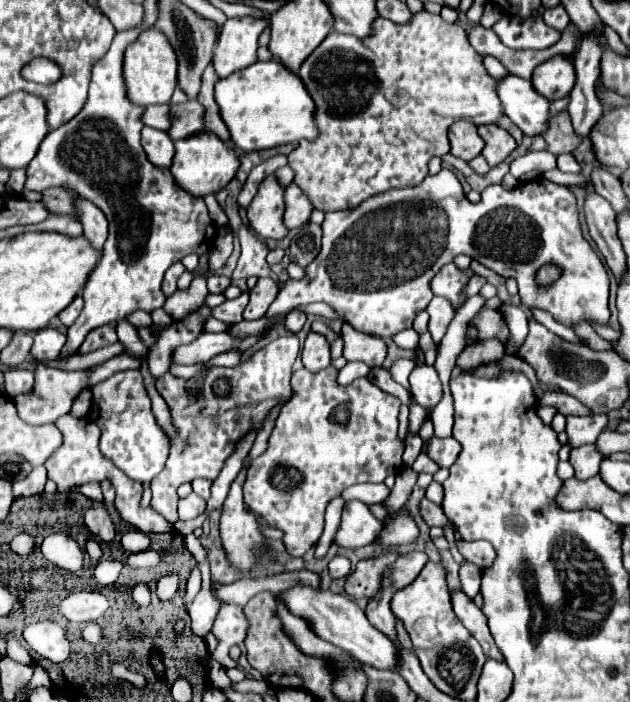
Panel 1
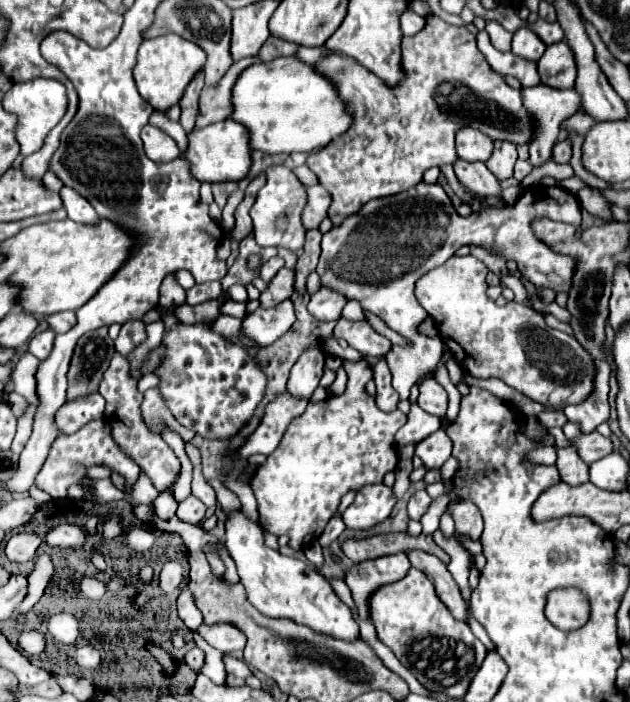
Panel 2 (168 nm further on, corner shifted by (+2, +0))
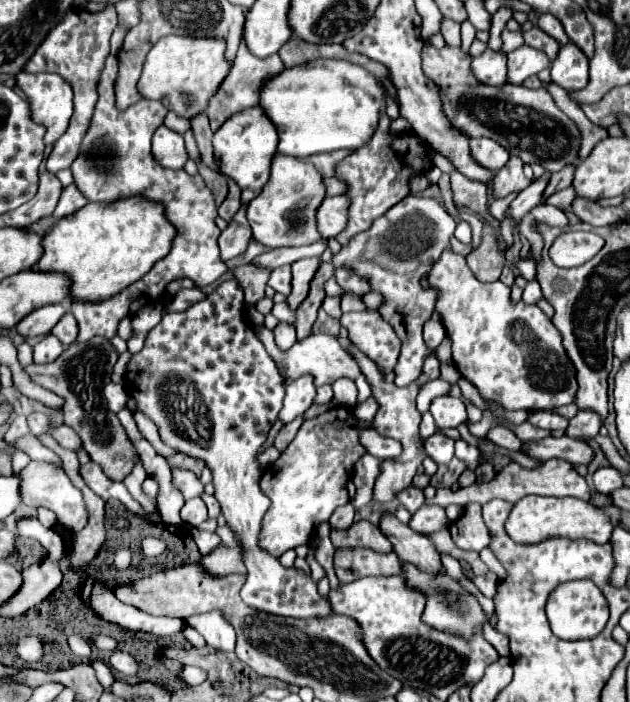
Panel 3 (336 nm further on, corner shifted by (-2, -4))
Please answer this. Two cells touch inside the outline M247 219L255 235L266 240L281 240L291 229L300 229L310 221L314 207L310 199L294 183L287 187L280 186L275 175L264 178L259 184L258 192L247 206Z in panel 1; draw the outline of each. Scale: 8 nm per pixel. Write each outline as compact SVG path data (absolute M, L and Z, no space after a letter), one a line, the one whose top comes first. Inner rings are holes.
M275 175L261 181L258 192L246 209L250 228L258 237L266 240L281 240L290 232L283 220L286 210L284 187L277 183Z
M294 183L284 187L284 224L290 231L291 229L300 229L303 225L307 225L310 221L311 212L314 207L311 205L310 199L300 190L300 186Z

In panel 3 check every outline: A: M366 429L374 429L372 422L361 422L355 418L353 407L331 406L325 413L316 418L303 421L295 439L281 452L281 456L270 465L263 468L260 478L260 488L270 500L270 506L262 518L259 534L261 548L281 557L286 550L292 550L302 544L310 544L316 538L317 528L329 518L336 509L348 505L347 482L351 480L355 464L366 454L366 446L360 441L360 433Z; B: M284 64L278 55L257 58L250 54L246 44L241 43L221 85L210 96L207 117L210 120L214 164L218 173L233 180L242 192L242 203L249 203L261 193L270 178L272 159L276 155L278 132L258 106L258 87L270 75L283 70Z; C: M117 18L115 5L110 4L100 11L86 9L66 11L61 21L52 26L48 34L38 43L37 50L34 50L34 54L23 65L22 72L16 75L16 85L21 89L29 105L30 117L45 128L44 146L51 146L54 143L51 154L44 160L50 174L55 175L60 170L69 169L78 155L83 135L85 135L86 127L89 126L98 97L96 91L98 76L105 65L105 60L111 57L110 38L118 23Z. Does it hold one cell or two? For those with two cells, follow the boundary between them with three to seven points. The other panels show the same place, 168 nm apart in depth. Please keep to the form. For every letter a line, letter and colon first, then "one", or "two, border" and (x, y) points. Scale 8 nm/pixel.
A: one
B: two, border (257, 105), (228, 117), (214, 131)
C: two, border (22, 71), (57, 73), (70, 86), (73, 111), (66, 129), (53, 142)

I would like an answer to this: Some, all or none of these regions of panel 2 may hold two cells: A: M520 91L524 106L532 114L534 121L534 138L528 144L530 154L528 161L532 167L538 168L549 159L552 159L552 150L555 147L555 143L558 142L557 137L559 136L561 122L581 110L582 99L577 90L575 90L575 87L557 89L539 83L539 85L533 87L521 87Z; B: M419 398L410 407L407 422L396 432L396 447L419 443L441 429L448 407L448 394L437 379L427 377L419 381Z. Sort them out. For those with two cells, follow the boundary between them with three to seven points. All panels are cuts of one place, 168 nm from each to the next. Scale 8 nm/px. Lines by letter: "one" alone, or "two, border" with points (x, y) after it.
A: one
B: two, border (415, 404), (424, 411), (437, 415), (441, 419)

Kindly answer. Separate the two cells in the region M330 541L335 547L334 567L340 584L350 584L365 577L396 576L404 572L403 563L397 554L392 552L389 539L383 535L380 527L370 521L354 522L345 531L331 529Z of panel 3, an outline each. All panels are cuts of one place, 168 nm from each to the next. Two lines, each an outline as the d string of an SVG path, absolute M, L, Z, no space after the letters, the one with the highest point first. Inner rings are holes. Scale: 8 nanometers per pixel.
M364 519L354 522L345 531L331 529L330 541L336 549L365 548L383 554L392 552L392 545L383 535L380 527Z
M335 549L334 567L340 584L350 584L365 577L396 576L404 572L397 554L383 554L374 550Z

